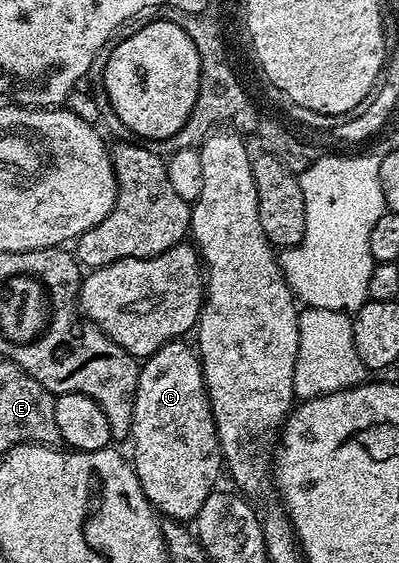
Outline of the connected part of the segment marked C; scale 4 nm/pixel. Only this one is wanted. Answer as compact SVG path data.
M185 341L165 343L140 364L131 432L131 462L143 493L154 512L178 521L196 520L203 501L218 486L223 464L201 360L189 347Z

